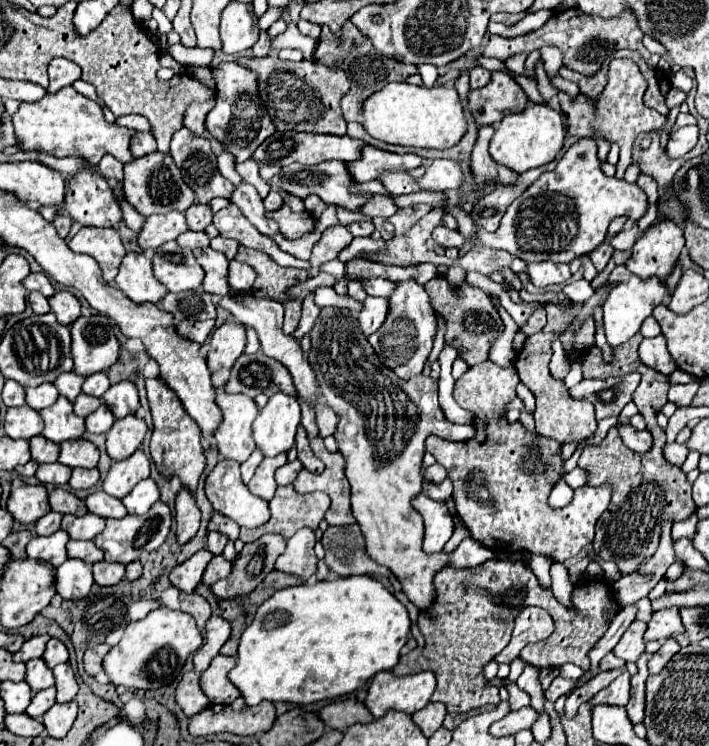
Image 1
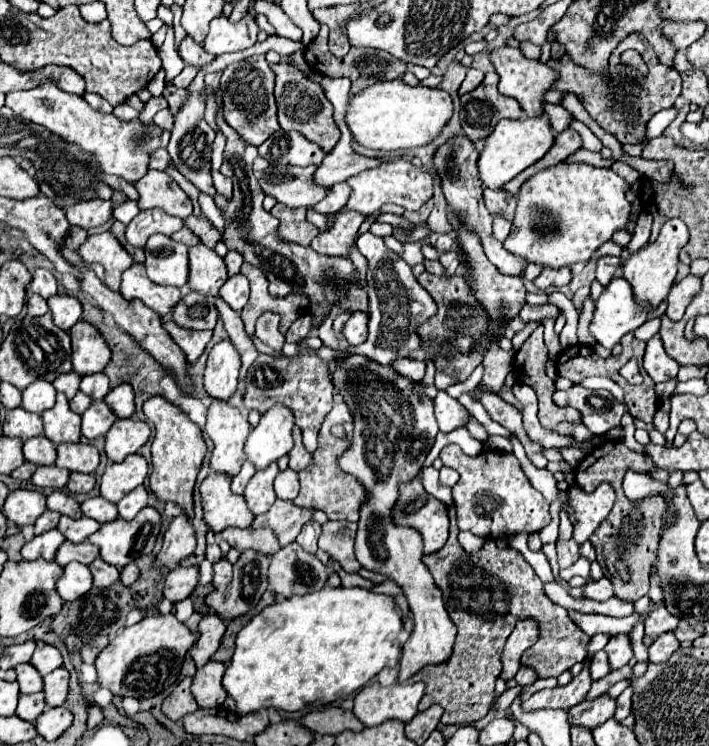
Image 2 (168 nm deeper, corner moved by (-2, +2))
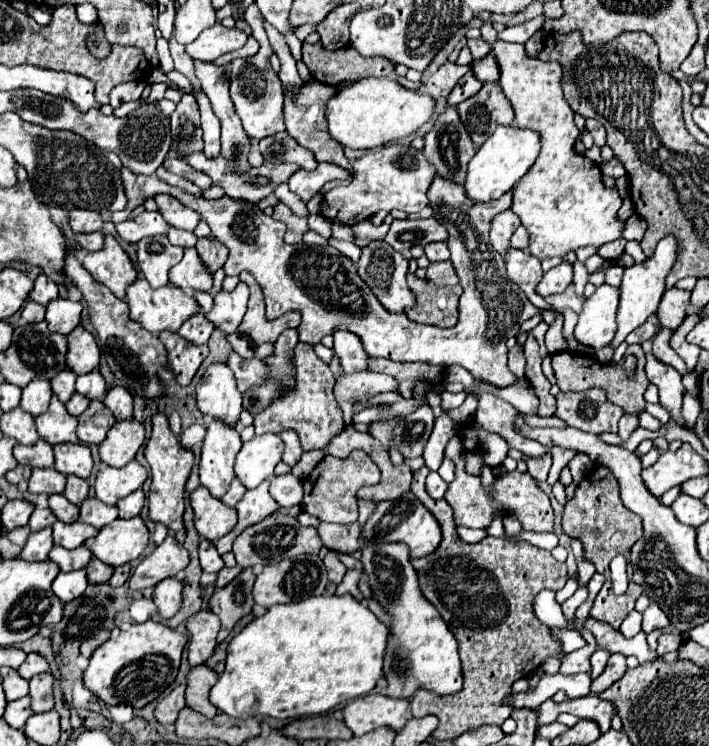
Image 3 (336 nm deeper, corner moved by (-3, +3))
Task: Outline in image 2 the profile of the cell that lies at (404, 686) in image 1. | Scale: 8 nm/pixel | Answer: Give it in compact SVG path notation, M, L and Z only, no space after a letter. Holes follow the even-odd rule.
M370 682L354 696L352 712L364 726L378 726L386 720L402 720L406 724L416 716L422 694L422 682L392 686Z

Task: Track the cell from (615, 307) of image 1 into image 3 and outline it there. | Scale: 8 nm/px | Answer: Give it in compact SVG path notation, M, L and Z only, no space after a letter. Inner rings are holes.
M601 285L583 303L579 323L575 327L575 339L583 345L601 349L611 343L617 333L617 307L619 307L619 287Z

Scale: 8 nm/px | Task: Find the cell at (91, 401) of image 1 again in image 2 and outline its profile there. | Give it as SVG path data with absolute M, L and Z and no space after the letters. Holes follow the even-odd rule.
M78 392L78 394L70 400L70 410L76 412L76 414L82 414L90 404L92 404L92 398L90 398L90 396L84 396L84 392Z

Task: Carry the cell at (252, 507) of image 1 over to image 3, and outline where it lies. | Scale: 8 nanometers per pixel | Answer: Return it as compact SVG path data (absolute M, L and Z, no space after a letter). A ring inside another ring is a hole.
M197 487L191 493L191 505L195 511L195 529L209 541L225 537L237 525L237 511L213 497L207 487Z

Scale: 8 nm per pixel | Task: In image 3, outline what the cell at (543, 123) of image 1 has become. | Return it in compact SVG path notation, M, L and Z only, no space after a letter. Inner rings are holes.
M501 125L495 133L477 149L475 157L469 161L469 171L465 179L465 193L473 201L491 201L507 193L535 163L541 149L541 135L531 129L519 129L513 125Z

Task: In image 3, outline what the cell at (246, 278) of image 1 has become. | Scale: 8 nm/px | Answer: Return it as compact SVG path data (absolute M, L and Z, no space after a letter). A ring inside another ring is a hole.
M239 283L233 291L219 291L215 295L215 307L211 313L207 313L207 319L211 319L211 323L225 331L225 333L233 333L237 331L245 311L247 311L247 299L249 299L249 289L245 283Z

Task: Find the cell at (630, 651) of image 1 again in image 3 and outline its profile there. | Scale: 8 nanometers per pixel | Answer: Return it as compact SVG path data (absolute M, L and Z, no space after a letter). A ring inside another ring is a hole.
M613 653L609 657L609 663L605 667L605 671L591 683L591 691L593 693L601 693L605 687L609 687L611 683L615 683L617 679L621 679L621 675L627 671L627 663L625 663L625 655L621 653Z

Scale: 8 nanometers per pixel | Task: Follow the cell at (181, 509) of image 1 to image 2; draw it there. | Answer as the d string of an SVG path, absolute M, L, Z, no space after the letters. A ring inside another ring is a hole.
M180 514L178 518L172 520L172 524L168 526L166 534L164 534L164 544L162 550L156 554L152 568L168 568L172 570L174 566L178 566L180 560L188 558L196 548L196 538L194 538L194 528L190 524L190 520Z

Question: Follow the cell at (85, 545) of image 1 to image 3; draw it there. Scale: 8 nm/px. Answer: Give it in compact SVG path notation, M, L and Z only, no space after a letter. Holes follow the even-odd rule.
M83 545L77 549L65 549L65 547L53 547L53 551L49 553L49 559L59 563L61 571L75 571L75 569L83 569L87 567L89 559L93 557L93 553Z

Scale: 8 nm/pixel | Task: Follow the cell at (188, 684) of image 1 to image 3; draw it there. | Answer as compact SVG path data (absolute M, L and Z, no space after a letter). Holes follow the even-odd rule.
M177 685L167 697L163 697L163 701L159 701L159 705L155 707L155 719L161 725L171 725L177 721L179 711L185 707L185 687L187 685Z

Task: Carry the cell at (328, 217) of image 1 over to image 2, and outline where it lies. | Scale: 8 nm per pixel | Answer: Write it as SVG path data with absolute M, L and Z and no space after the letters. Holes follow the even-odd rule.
M404 158L390 160L390 162L382 162L376 168L364 170L364 172L360 172L360 176L348 178L346 184L352 190L346 208L358 210L364 216L374 214L386 202L392 202L392 204L398 204L398 206L402 206L406 210L416 212L416 210L422 208L422 204L426 204L426 200L432 198L432 192L434 192L434 176L430 172L422 170L422 168L416 168L414 164L410 164Z

